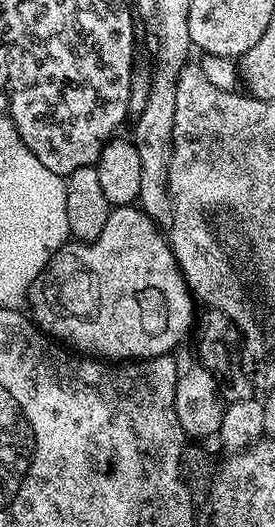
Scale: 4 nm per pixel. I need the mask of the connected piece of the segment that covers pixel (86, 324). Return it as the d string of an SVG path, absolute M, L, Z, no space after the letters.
M117 206L112 209L107 218L107 226L103 226L103 234L89 242L69 242L64 248L60 248L54 254L45 269L37 276L37 281L29 288L27 304L33 307L31 311L32 319L38 328L44 330L50 337L58 341L66 342L70 340L74 344L72 347L78 353L88 354L93 358L108 358L110 361L117 362L122 358L152 358L172 353L173 347L184 338L185 335L192 333L195 328L195 312L193 316L193 304L195 297L185 282L185 276L181 273L181 268L177 265L177 259L173 257L173 250L170 241L160 232L158 221L152 220L146 212L142 212L137 206Z

